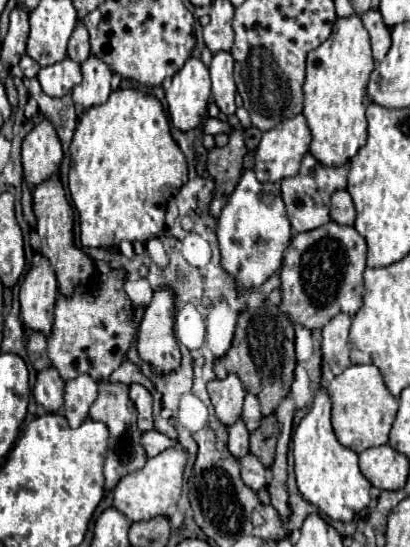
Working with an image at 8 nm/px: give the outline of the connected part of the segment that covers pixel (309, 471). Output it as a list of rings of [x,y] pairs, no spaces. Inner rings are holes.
[[[325,389],[315,393],[311,411],[301,419],[293,435],[295,475],[297,487],[305,501],[313,503],[325,517],[349,523],[357,513],[369,507],[371,483],[359,471],[359,457],[355,451],[343,447],[331,427],[331,399]],[[355,505],[355,509],[353,509]]]

